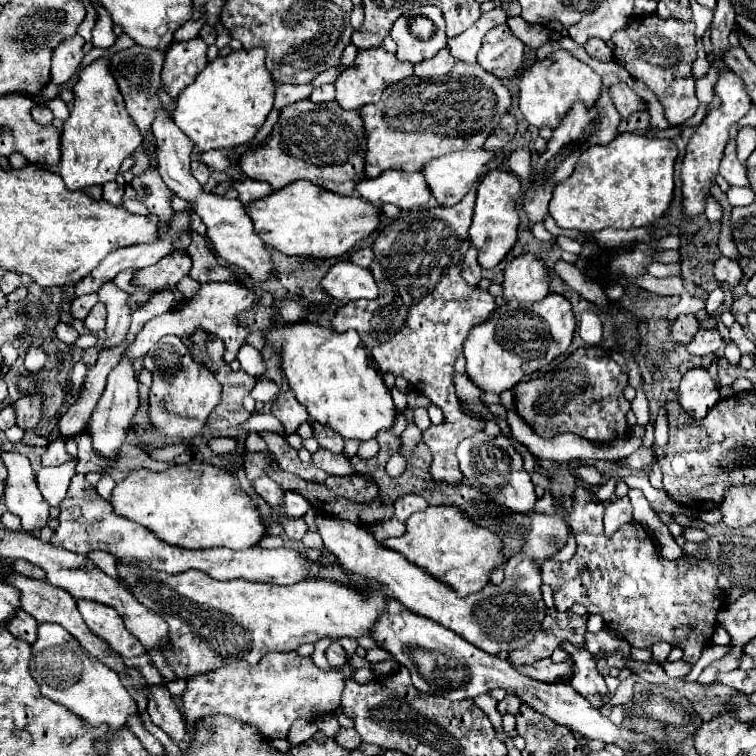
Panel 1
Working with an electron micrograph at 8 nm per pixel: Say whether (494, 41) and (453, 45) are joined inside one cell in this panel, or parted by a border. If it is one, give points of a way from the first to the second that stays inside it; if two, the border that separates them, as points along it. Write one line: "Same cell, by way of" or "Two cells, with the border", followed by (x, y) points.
Two cells, with the border (479, 64), (478, 53), (480, 52), (483, 43), (483, 38), (488, 34), (488, 31), (491, 31), (494, 27), (497, 27), (501, 24), (507, 24)

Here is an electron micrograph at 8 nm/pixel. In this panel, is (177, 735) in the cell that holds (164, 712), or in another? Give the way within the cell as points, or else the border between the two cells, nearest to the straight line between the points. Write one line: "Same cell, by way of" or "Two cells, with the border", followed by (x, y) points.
Same cell, by way of (174, 723)

